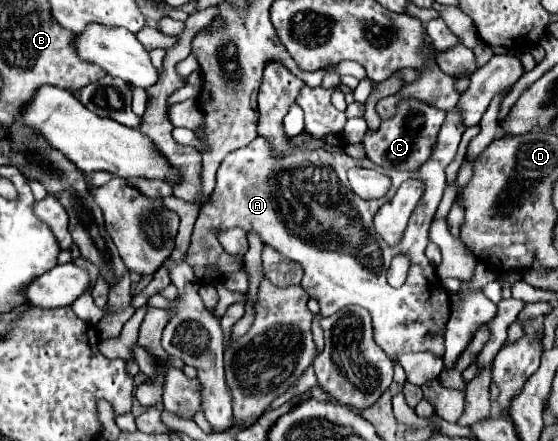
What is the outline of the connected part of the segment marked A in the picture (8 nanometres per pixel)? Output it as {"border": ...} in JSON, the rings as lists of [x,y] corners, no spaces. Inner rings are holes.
{"border":[[[454,106],[446,112],[446,122],[440,130],[432,158],[420,166],[418,172],[382,170],[368,158],[356,160],[344,152],[300,150],[298,144],[308,138],[306,132],[292,138],[292,144],[296,146],[294,154],[288,158],[272,158],[268,142],[264,142],[264,138],[256,138],[246,148],[230,152],[218,168],[212,200],[208,206],[200,208],[198,220],[194,224],[192,246],[188,250],[186,262],[192,266],[192,270],[196,270],[196,278],[202,282],[212,282],[214,278],[218,280],[220,274],[208,274],[208,270],[204,270],[208,262],[216,262],[216,258],[222,254],[222,246],[218,244],[212,230],[228,230],[236,226],[244,228],[246,232],[252,230],[262,238],[262,242],[270,244],[286,258],[302,264],[302,286],[310,296],[318,298],[322,318],[336,314],[348,304],[356,304],[372,314],[374,342],[386,354],[432,352],[434,356],[442,358],[444,332],[450,318],[450,292],[440,284],[438,278],[434,284],[434,266],[424,256],[424,248],[428,244],[428,222],[432,222],[446,186],[444,168],[454,160],[464,130],[466,124],[462,120],[460,108]],[[354,166],[384,172],[392,180],[390,192],[376,200],[364,200],[356,196],[346,180],[348,168]],[[410,178],[418,178],[424,184],[424,194],[408,220],[400,244],[388,246],[374,232],[372,218],[384,200],[394,195],[396,188]],[[396,254],[408,254],[412,262],[408,280],[400,288],[392,288],[386,280],[386,270]]]}

